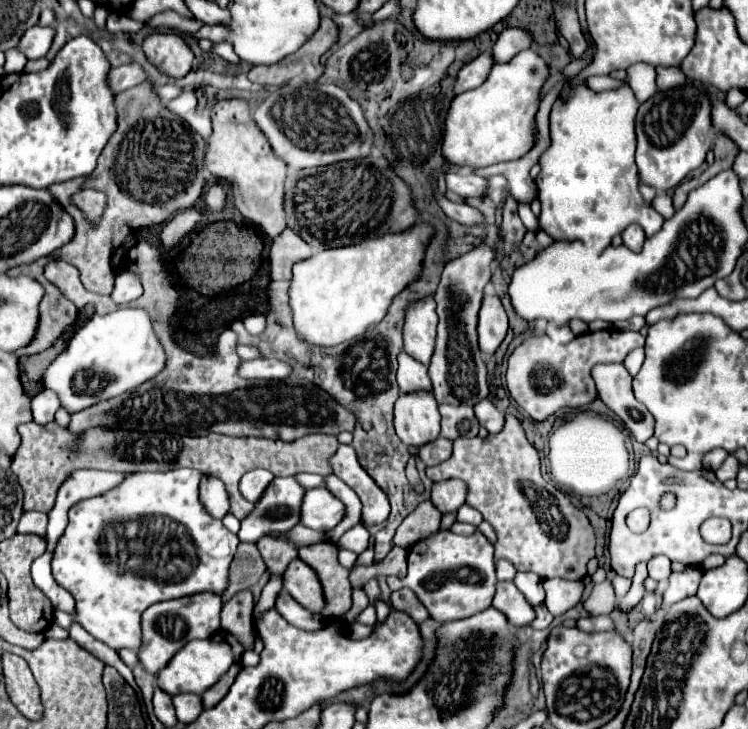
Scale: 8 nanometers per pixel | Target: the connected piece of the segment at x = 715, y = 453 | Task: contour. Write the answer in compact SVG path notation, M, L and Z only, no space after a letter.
M712 449L712 451L708 451L708 453L704 455L702 467L706 467L706 469L718 469L718 467L726 461L728 455L730 455L730 453L724 451L724 449Z

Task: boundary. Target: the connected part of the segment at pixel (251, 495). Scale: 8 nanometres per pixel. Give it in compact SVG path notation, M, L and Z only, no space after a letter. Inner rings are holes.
M252 469L252 471L248 471L248 473L240 479L240 485L238 485L240 495L242 495L246 501L254 503L256 497L262 495L262 491L268 487L268 483L270 483L272 479L274 479L274 475L272 475L270 471L266 471L266 469Z

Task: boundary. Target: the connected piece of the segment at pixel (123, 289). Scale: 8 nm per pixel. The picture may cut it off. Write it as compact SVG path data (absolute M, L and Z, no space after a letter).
M120 273L116 277L116 285L114 285L114 291L112 291L112 301L116 305L128 305L132 303L134 299L138 299L142 295L142 285L140 281L132 275L132 273Z

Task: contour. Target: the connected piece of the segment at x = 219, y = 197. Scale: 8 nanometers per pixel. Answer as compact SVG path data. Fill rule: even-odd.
M212 185L212 187L210 187L210 191L206 193L206 203L208 203L208 207L210 207L210 209L214 209L214 211L224 209L226 199L228 199L226 189L224 189L224 187L220 187L220 185Z

